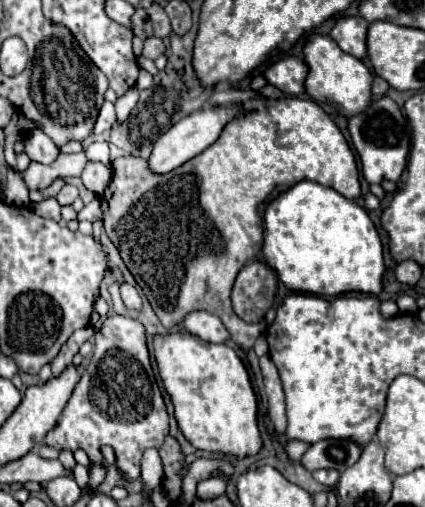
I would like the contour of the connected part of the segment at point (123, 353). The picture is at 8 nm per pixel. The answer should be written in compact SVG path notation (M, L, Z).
M111 315L95 333L95 351L89 367L67 401L57 427L45 435L43 445L57 451L83 449L93 463L103 461L101 447L109 445L115 451L119 473L127 481L135 481L141 475L141 457L145 449L159 449L167 435L169 415L153 377L145 327L133 317Z

